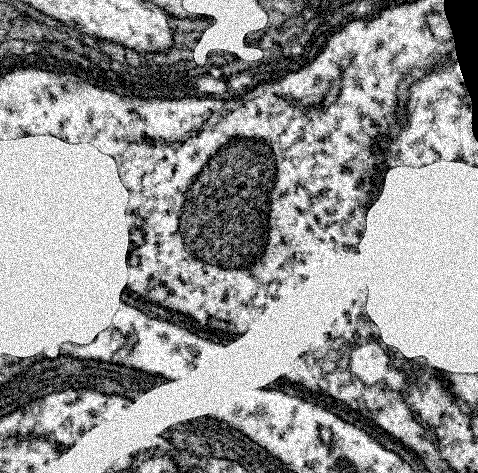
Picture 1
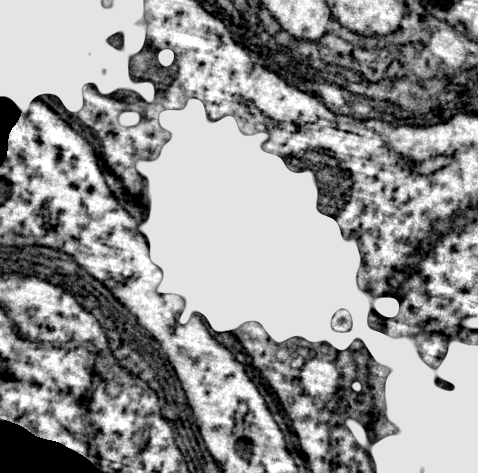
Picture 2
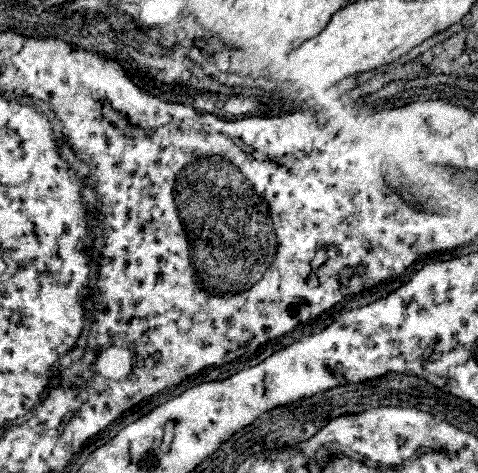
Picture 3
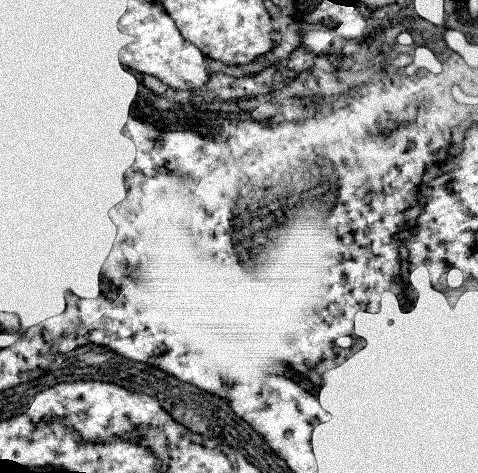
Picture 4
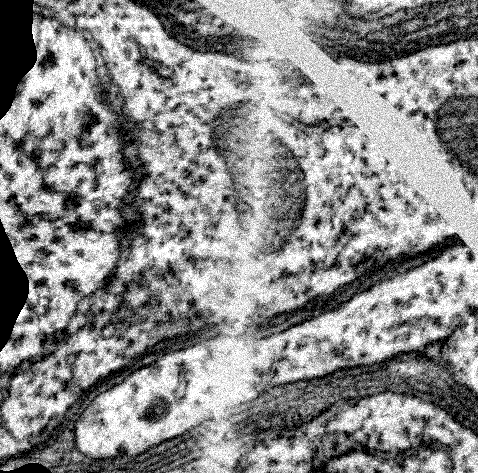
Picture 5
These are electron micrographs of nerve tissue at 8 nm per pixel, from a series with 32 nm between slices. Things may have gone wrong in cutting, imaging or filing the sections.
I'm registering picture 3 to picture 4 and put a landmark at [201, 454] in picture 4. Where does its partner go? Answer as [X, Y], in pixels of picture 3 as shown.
[281, 467]

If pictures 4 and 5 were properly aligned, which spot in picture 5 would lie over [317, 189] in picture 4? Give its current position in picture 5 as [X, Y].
[236, 138]

